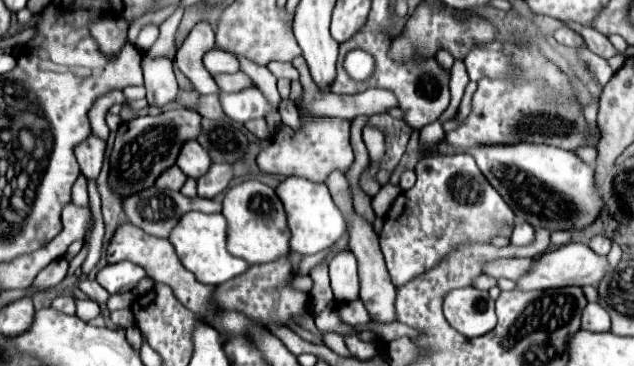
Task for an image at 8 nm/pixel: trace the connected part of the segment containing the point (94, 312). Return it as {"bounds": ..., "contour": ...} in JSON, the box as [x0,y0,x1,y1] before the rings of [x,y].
{"bounds":[77,299,101,321],"contour":[[[87,299],[85,301],[77,301],[79,305],[77,305],[77,315],[79,317],[83,317],[83,321],[93,321],[93,319],[97,319],[99,315],[101,315],[101,309],[99,309],[99,305],[85,305],[87,303]]]}

